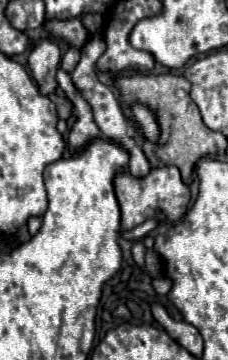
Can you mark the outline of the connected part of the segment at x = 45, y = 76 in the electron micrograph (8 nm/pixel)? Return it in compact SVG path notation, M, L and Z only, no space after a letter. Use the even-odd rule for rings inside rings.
M41 40L39 44L33 46L33 50L29 54L31 76L35 78L39 92L43 96L49 96L57 90L55 72L59 68L59 62L61 62L59 46L53 40Z

